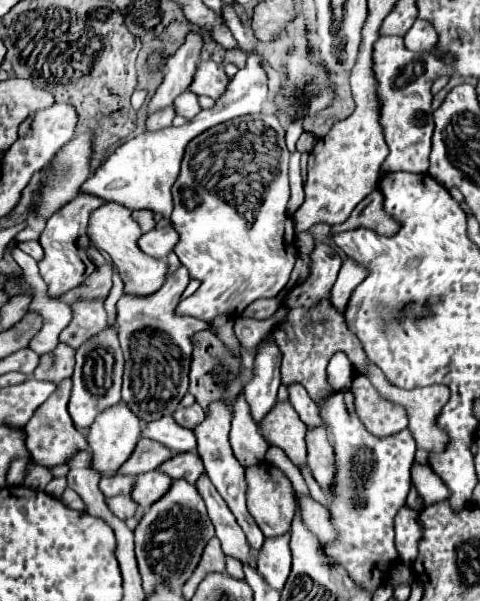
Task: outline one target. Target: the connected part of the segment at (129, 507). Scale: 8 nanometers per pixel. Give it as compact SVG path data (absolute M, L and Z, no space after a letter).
M131 496L107 498L107 506L109 506L109 510L111 510L117 518L121 518L121 520L131 518L131 516L135 516L135 512L137 512L137 504L133 502Z

